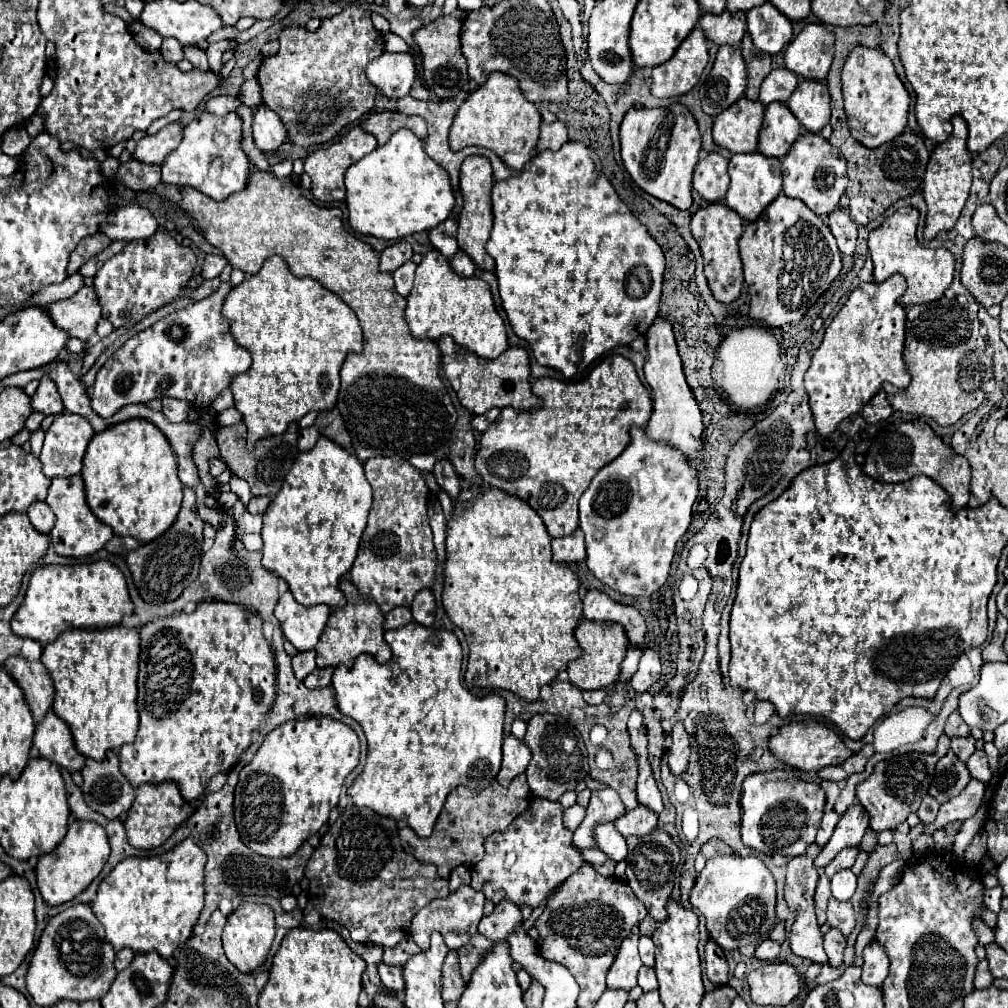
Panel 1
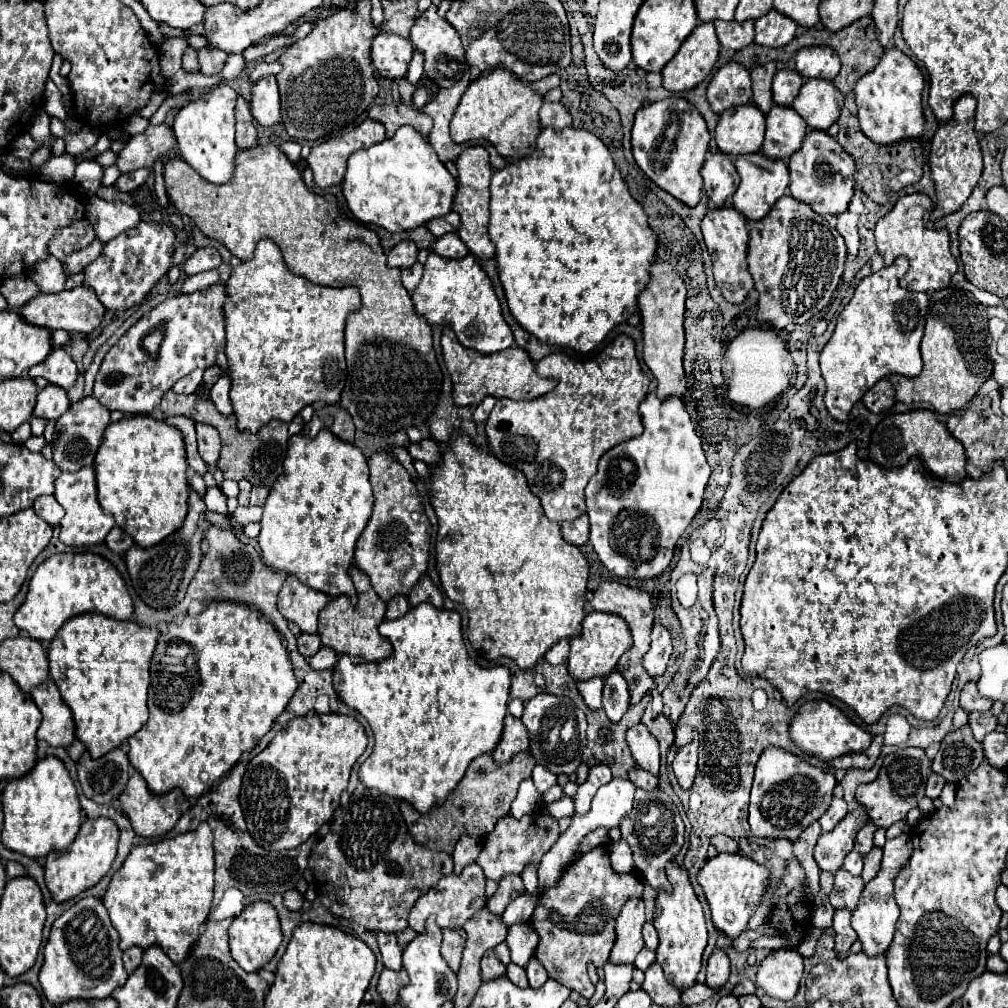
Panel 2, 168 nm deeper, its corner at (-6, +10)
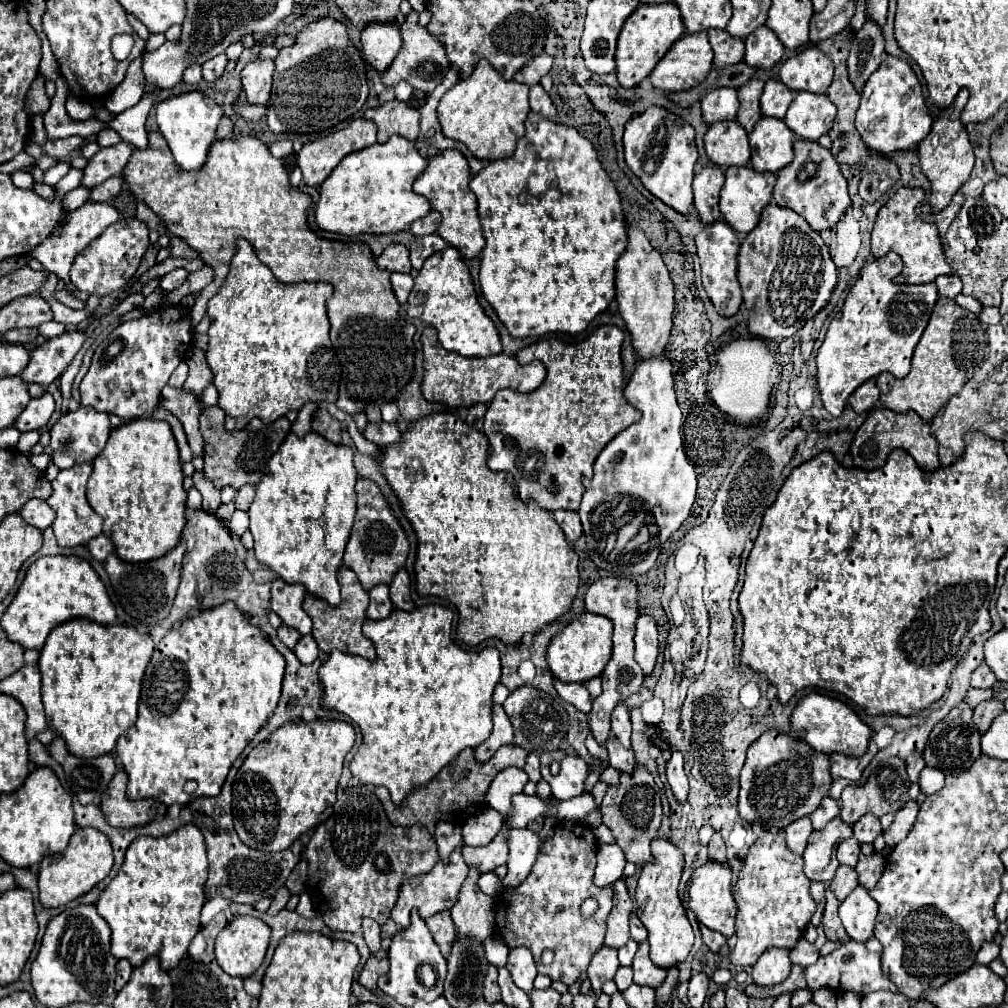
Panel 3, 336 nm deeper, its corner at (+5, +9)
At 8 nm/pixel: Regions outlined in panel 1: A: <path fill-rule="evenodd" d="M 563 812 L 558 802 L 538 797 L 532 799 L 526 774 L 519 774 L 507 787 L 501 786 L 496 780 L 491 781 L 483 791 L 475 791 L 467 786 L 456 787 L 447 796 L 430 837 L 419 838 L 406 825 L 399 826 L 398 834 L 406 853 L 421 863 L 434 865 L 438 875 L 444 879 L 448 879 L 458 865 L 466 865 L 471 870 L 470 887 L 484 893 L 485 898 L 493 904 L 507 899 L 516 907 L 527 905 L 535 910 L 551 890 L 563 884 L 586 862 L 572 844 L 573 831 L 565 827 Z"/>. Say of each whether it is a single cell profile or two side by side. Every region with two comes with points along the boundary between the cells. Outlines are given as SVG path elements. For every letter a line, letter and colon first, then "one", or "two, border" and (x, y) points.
A: two, border (531, 798), (525, 808), (504, 830), (493, 832), (484, 841), (482, 857), (470, 868)

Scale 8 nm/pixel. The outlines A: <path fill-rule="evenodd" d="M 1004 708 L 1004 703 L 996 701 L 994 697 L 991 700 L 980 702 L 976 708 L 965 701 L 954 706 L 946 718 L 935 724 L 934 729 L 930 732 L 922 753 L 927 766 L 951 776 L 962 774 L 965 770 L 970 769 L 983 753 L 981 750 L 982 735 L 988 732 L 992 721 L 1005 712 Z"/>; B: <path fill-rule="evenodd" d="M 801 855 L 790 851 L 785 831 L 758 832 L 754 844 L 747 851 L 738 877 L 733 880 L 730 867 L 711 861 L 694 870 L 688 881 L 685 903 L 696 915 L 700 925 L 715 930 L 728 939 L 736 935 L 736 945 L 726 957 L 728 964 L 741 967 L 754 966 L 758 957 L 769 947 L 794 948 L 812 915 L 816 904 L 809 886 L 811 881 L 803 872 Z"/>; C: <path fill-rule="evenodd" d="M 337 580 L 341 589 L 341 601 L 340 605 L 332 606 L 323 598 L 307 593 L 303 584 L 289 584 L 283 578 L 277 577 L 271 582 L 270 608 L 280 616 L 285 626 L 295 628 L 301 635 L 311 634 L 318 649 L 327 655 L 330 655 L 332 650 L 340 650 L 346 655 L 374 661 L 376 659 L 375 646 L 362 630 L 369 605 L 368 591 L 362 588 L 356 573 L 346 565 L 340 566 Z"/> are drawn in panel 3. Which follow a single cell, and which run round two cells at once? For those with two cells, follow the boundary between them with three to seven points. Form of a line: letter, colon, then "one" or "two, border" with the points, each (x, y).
A: two, border (973, 708), (973, 723), (982, 734)
B: two, border (734, 880), (732, 883), (732, 894), (737, 906), (734, 923), (735, 933)
C: two, border (307, 593), (302, 601), (302, 609), (312, 622), (311, 633)

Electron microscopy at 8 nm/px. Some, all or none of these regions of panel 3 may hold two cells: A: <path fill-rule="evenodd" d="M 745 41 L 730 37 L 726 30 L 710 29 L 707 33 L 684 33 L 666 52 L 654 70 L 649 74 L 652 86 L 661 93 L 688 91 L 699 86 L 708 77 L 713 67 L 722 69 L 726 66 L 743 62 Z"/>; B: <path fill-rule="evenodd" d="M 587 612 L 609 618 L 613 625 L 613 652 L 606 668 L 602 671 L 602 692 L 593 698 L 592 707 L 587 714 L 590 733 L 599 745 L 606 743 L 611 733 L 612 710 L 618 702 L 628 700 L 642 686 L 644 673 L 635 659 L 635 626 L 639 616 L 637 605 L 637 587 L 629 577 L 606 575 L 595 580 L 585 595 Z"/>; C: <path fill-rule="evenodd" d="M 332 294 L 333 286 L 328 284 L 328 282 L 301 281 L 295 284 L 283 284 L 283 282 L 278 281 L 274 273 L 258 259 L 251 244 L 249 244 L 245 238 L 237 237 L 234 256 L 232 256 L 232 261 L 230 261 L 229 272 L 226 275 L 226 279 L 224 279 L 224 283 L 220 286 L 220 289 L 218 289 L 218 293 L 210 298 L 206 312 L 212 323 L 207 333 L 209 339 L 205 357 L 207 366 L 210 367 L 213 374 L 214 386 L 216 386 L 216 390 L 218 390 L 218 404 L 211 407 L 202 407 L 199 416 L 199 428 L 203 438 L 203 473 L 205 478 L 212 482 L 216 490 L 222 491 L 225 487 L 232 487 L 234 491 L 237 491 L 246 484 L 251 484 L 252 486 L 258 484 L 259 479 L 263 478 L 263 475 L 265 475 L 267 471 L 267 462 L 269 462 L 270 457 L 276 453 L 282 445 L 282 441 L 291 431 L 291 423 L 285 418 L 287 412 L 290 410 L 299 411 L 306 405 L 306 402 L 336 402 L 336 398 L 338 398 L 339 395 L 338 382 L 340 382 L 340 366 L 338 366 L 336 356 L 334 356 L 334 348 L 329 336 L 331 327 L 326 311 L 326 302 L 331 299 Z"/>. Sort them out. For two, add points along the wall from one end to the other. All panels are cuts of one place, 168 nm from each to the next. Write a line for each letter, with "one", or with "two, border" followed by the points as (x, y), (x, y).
A: two, border (707, 33), (712, 51), (713, 66)
B: one
C: two, border (217, 405), (224, 413), (227, 431), (242, 428), (254, 417), (266, 423), (284, 417)

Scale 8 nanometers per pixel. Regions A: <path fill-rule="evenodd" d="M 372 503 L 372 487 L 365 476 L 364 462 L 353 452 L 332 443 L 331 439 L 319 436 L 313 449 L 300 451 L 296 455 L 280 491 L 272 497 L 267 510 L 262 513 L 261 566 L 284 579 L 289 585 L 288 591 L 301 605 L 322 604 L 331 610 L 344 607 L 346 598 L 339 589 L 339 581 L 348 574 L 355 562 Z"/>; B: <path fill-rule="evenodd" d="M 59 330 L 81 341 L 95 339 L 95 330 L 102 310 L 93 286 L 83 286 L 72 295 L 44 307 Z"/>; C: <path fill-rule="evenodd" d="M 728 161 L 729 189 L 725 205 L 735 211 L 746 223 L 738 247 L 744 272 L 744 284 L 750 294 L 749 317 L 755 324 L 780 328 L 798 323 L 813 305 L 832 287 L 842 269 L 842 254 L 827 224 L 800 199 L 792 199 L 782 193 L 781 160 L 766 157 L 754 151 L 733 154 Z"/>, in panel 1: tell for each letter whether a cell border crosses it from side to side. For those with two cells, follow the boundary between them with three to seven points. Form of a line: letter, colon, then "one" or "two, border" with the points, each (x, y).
A: one
B: one
C: two, border (781, 191), (754, 221), (746, 223)

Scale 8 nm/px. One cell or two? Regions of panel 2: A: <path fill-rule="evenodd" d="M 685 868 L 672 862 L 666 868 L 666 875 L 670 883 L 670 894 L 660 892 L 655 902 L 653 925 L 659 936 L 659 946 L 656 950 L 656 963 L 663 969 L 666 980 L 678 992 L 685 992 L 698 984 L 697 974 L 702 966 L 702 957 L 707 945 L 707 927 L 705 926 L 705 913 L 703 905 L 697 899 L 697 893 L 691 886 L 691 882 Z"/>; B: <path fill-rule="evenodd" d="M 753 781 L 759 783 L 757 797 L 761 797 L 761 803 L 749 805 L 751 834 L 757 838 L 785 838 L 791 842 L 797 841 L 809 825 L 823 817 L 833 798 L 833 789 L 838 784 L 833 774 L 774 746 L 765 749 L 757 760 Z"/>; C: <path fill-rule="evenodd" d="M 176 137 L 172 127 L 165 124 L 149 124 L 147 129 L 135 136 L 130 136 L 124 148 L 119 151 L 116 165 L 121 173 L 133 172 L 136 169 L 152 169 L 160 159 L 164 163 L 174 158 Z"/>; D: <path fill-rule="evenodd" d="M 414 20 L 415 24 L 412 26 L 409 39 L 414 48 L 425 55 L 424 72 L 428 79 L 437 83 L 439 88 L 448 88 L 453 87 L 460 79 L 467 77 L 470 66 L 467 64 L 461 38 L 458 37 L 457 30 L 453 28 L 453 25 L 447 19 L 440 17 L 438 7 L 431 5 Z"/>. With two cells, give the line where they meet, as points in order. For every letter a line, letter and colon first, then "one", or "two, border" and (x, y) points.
A: one
B: one
C: one
D: one

